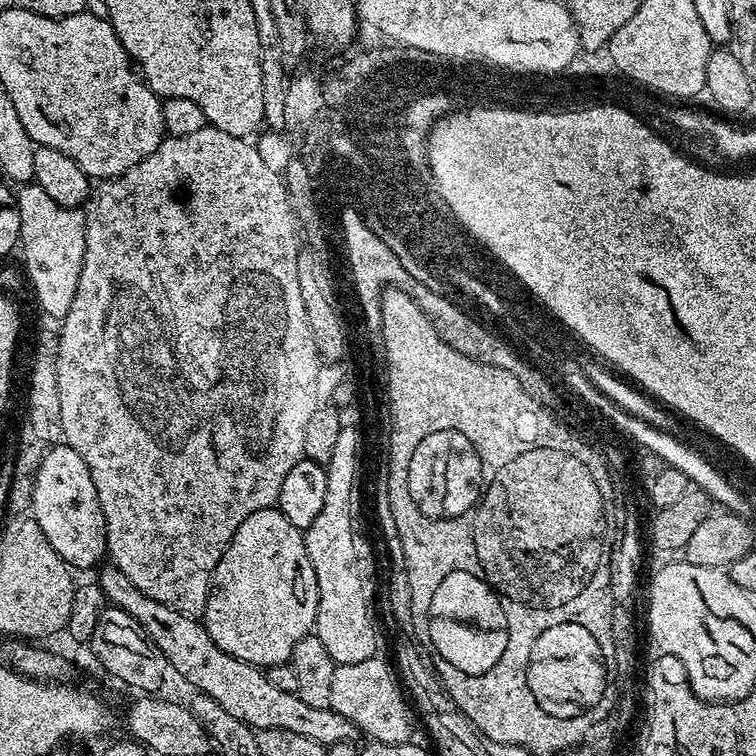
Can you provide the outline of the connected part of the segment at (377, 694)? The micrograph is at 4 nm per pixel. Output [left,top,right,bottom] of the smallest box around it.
[330,655,414,744]

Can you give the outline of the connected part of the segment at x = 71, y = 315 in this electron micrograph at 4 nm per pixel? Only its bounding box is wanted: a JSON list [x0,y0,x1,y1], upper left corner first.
[55,127,322,614]

